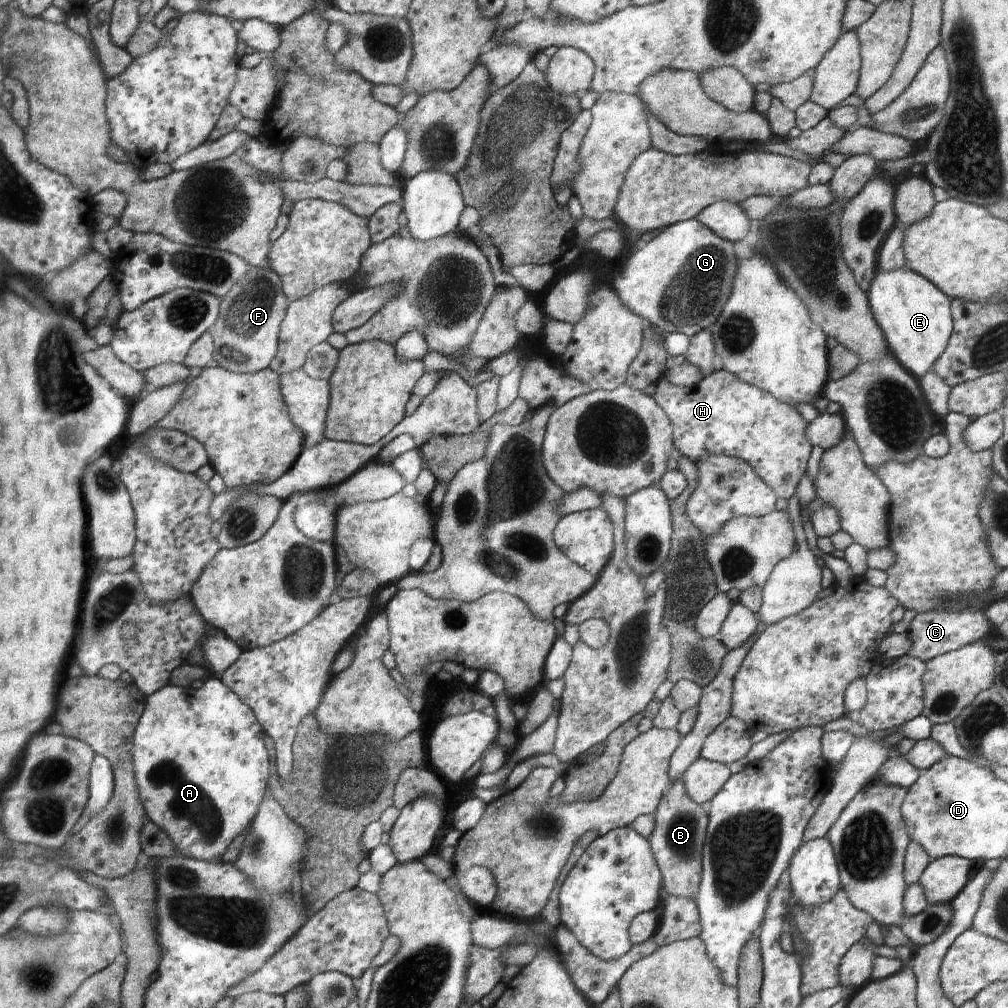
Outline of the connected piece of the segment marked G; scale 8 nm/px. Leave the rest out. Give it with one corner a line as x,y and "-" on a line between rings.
697,218
679,222
673,227
666,227
650,243
642,244
639,250
634,251
621,265
620,274
614,280
614,289
622,304
639,318
644,318
645,323
654,329
666,334
683,333
692,339
716,323
732,293
739,262
734,245
732,241
718,237

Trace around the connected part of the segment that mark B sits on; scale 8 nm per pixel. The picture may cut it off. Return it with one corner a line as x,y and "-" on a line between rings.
682,776
669,782
668,791
662,796
661,804
655,811
654,830
649,838
665,879
666,895
692,899
698,894
704,872
704,846
708,821
702,806
689,796

